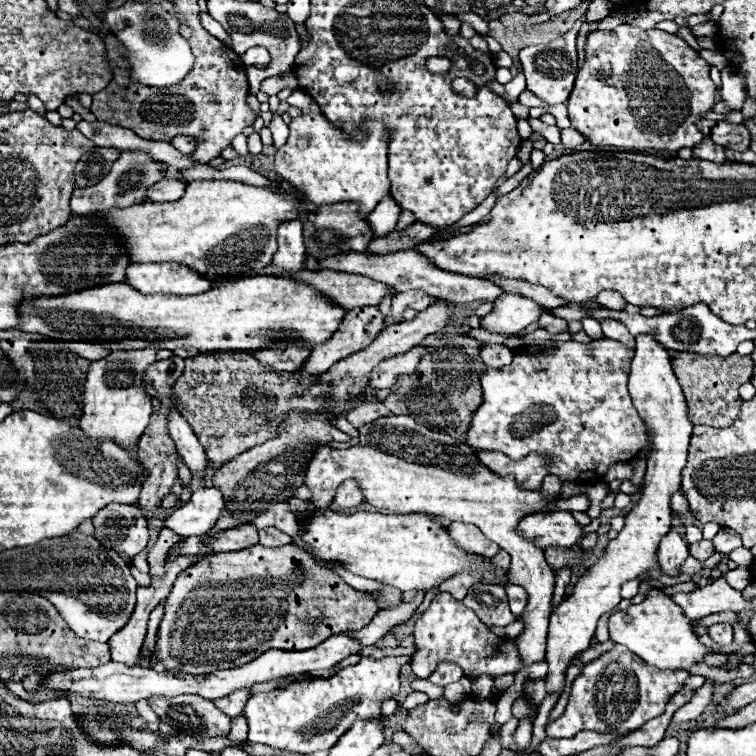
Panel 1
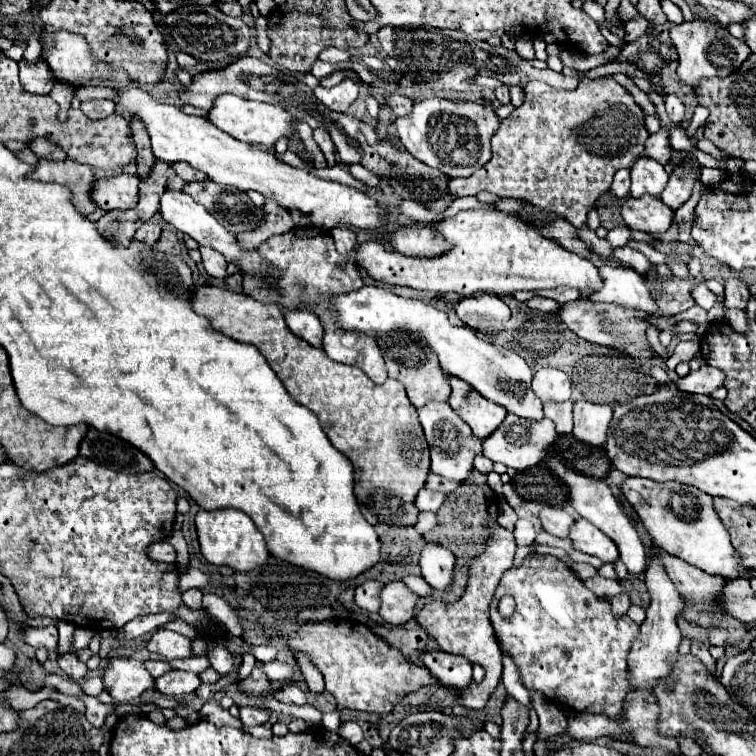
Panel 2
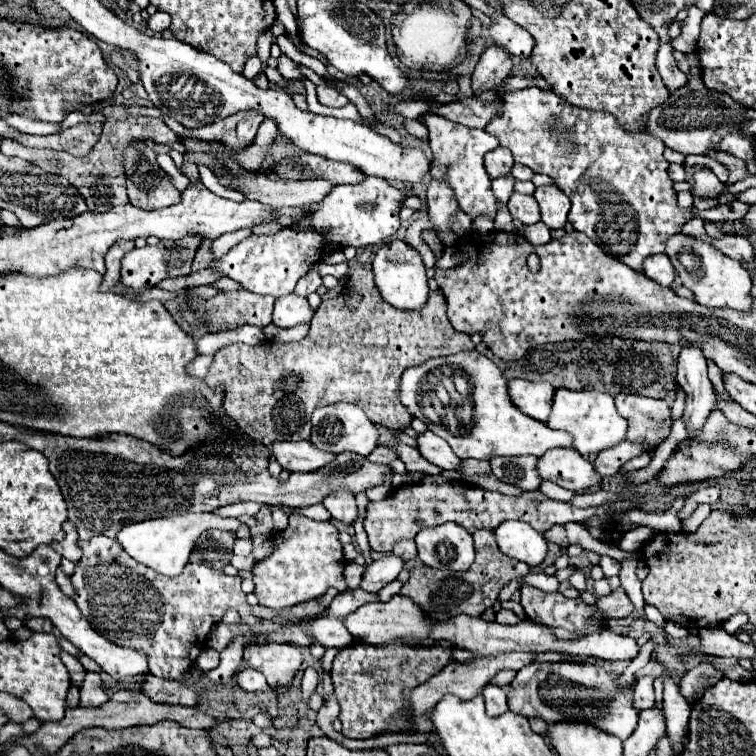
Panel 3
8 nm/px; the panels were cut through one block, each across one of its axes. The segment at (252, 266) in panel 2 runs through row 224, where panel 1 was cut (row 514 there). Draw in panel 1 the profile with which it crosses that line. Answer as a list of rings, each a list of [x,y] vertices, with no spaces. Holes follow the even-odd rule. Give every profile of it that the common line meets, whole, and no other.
[[[198,488],[192,492],[188,504],[182,504],[170,514],[170,518],[164,520],[164,526],[184,538],[202,536],[208,534],[210,528],[214,528],[214,524],[220,520],[224,506],[226,498],[220,490]]]

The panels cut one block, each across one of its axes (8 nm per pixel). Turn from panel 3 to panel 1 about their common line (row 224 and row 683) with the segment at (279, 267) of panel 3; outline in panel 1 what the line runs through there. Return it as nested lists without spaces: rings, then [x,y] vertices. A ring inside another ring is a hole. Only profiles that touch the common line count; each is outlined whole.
[[[362,656],[358,664],[348,666],[330,678],[310,678],[272,692],[252,694],[244,708],[248,740],[298,754],[330,750],[354,720],[382,714],[380,700],[394,698],[400,688],[400,668],[402,664],[398,664],[396,656],[380,660]]]

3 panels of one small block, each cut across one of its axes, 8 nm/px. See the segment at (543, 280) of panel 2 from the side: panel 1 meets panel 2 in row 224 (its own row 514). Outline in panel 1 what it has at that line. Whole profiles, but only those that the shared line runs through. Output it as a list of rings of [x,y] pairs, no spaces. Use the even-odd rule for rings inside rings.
[[[384,416],[360,426],[358,432],[358,446],[338,450],[326,444],[316,448],[304,482],[304,486],[308,486],[312,492],[310,502],[316,508],[328,508],[340,482],[356,480],[362,488],[364,502],[370,502],[376,508],[386,508],[394,514],[434,514],[450,522],[478,526],[486,538],[510,552],[510,578],[528,592],[528,606],[520,616],[524,622],[524,632],[518,636],[522,664],[530,666],[534,662],[542,662],[546,652],[544,642],[548,632],[550,600],[554,592],[554,572],[544,560],[544,548],[516,534],[516,526],[532,512],[546,512],[550,504],[562,496],[542,496],[542,490],[520,490],[512,478],[500,478],[498,474],[492,474],[492,470],[488,470],[476,458],[476,452],[468,444],[450,438],[448,434],[432,432],[408,416]]]

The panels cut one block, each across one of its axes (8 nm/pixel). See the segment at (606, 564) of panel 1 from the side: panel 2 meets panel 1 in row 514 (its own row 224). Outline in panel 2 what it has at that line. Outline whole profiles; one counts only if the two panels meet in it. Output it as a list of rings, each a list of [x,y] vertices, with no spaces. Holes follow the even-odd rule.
[[[628,196],[622,204],[622,220],[632,230],[662,234],[672,224],[672,210],[668,210],[668,206],[664,206],[660,198]]]

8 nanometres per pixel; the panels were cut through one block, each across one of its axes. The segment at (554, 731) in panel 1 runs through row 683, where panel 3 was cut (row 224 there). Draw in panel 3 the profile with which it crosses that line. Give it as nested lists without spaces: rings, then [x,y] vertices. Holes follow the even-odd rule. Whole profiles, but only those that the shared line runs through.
[[[490,46],[482,52],[480,62],[472,74],[472,90],[474,94],[480,94],[484,90],[496,90],[502,94],[504,110],[498,118],[494,118],[488,128],[488,134],[496,136],[500,146],[508,148],[514,156],[514,162],[520,162],[528,168],[532,168],[536,174],[546,174],[554,178],[556,186],[568,194],[572,204],[576,208],[570,210],[568,220],[578,232],[584,232],[588,238],[592,238],[602,250],[606,250],[608,256],[624,262],[636,272],[642,272],[644,258],[664,252],[664,244],[670,236],[678,234],[682,226],[694,218],[692,208],[680,208],[676,200],[676,192],[672,188],[672,180],[668,178],[668,160],[662,156],[664,142],[656,138],[654,134],[646,132],[648,114],[646,112],[640,118],[640,126],[636,132],[626,130],[614,114],[608,114],[604,110],[584,110],[576,108],[562,98],[558,98],[554,92],[544,92],[540,88],[524,88],[514,92],[504,92],[502,80],[510,76],[512,62],[510,56],[498,48]]]

